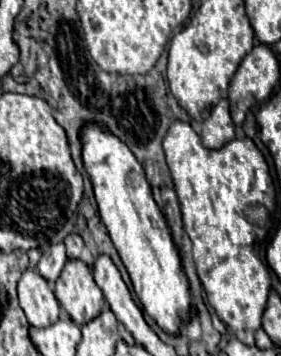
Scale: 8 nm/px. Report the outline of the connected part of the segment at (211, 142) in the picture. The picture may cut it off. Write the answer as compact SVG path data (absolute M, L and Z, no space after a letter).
M222 98L210 112L210 118L204 120L202 124L202 144L210 150L218 150L226 146L226 142L234 140L234 124L228 112L228 100Z

